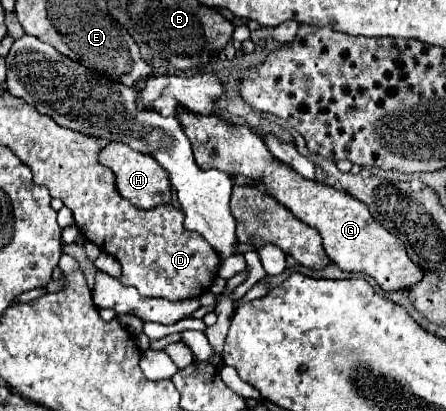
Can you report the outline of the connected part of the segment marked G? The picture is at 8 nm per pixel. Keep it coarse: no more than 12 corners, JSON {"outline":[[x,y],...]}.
{"outline":[[177,107],[201,169],[243,175],[385,291],[423,277],[365,203],[275,161],[247,125]]}

